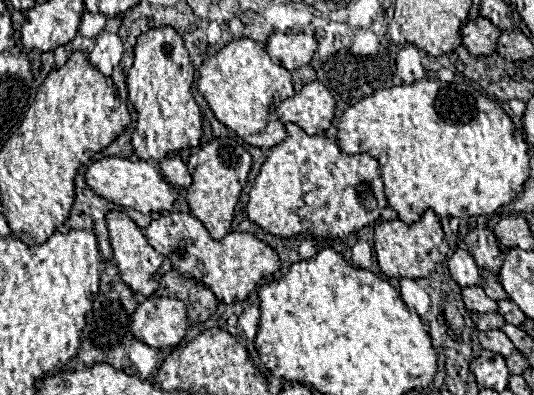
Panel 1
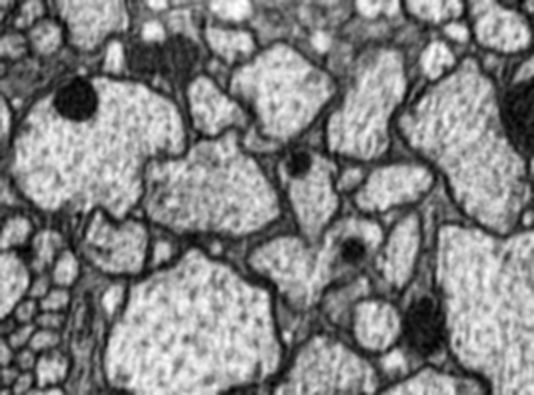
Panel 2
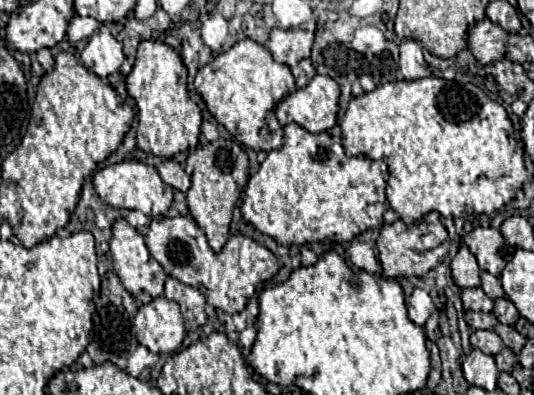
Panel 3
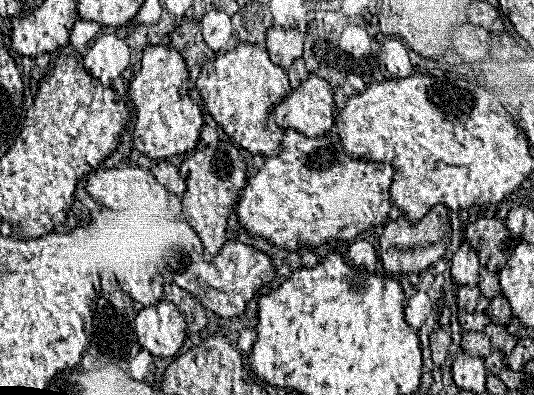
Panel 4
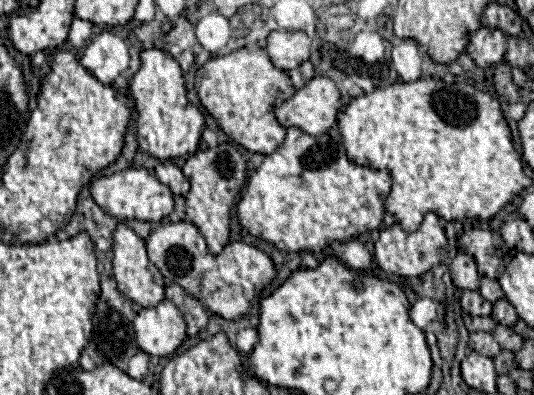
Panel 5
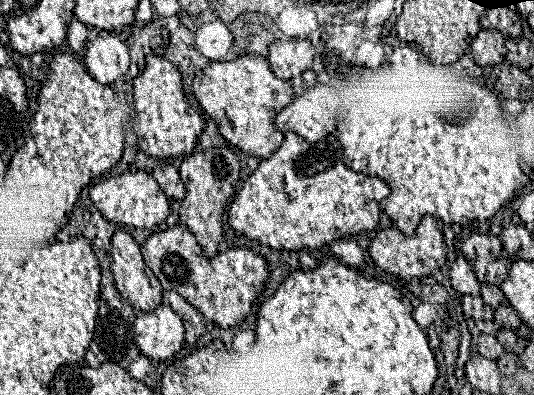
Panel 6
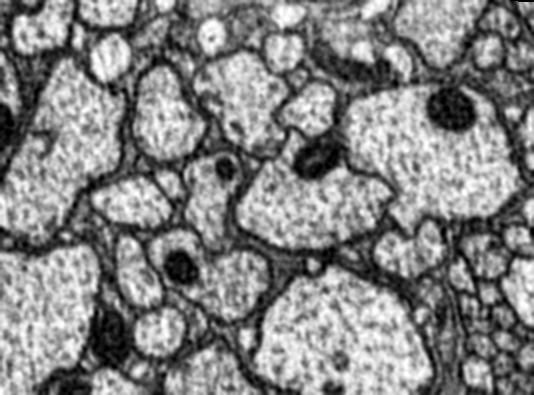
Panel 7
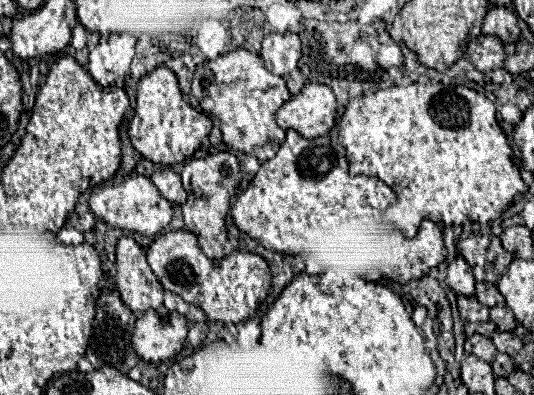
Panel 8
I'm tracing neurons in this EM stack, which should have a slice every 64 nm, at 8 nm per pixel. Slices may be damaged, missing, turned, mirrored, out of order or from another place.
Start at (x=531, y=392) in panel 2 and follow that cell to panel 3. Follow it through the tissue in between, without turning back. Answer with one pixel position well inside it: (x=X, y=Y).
(x=15, y=315)

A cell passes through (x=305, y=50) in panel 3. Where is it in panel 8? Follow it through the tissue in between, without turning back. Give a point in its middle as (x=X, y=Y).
(x=281, y=53)

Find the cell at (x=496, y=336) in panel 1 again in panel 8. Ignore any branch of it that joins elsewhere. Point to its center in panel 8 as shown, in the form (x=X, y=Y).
(x=484, y=348)

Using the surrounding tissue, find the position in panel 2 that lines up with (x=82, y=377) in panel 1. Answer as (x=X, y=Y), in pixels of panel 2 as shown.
(x=444, y=378)

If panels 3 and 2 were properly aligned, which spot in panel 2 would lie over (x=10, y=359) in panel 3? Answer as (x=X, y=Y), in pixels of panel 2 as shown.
(x=525, y=365)

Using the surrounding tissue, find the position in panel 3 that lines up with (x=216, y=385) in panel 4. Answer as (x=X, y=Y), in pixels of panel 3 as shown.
(x=215, y=384)

